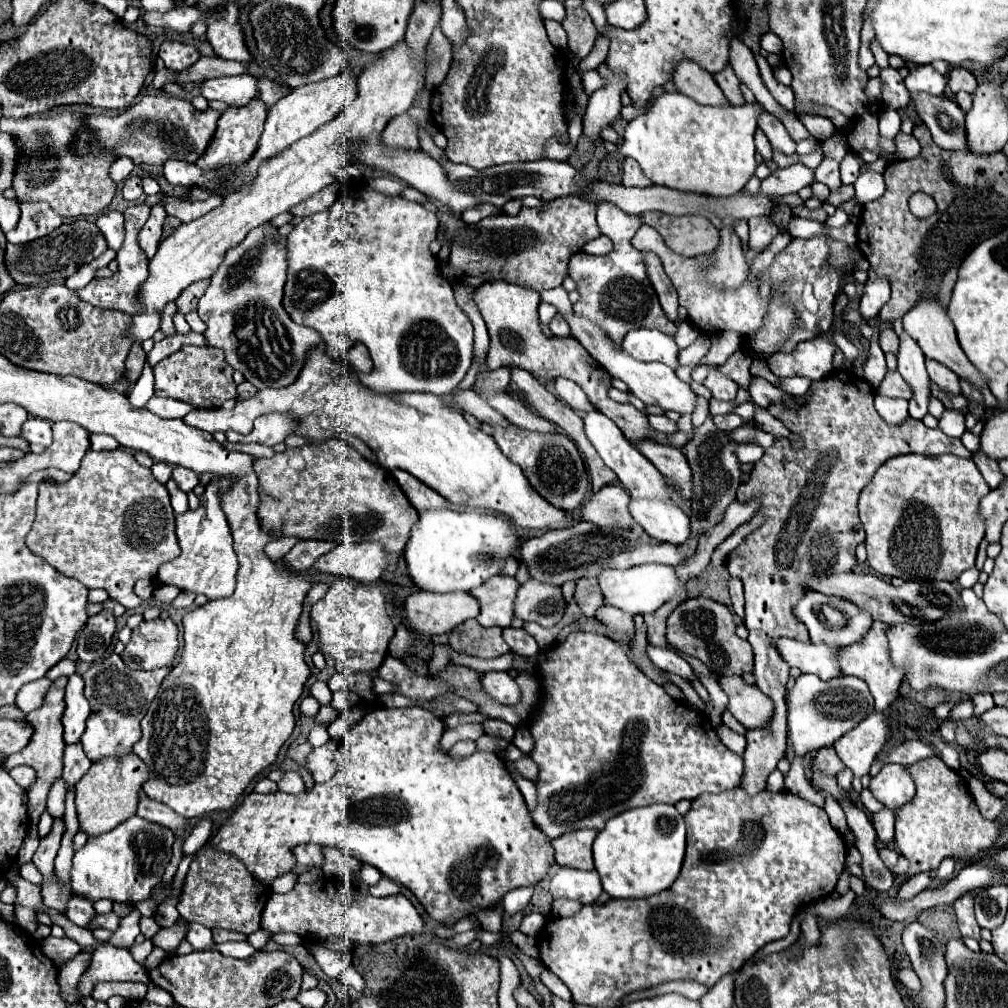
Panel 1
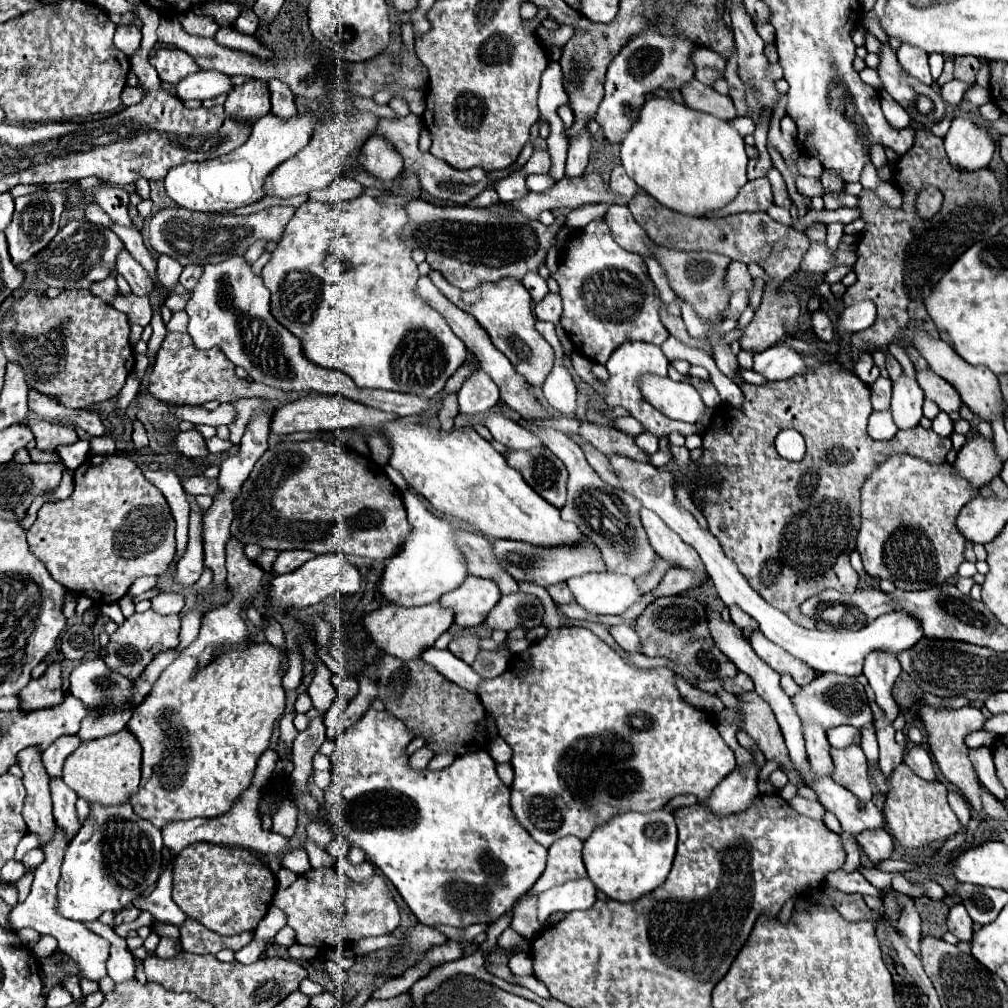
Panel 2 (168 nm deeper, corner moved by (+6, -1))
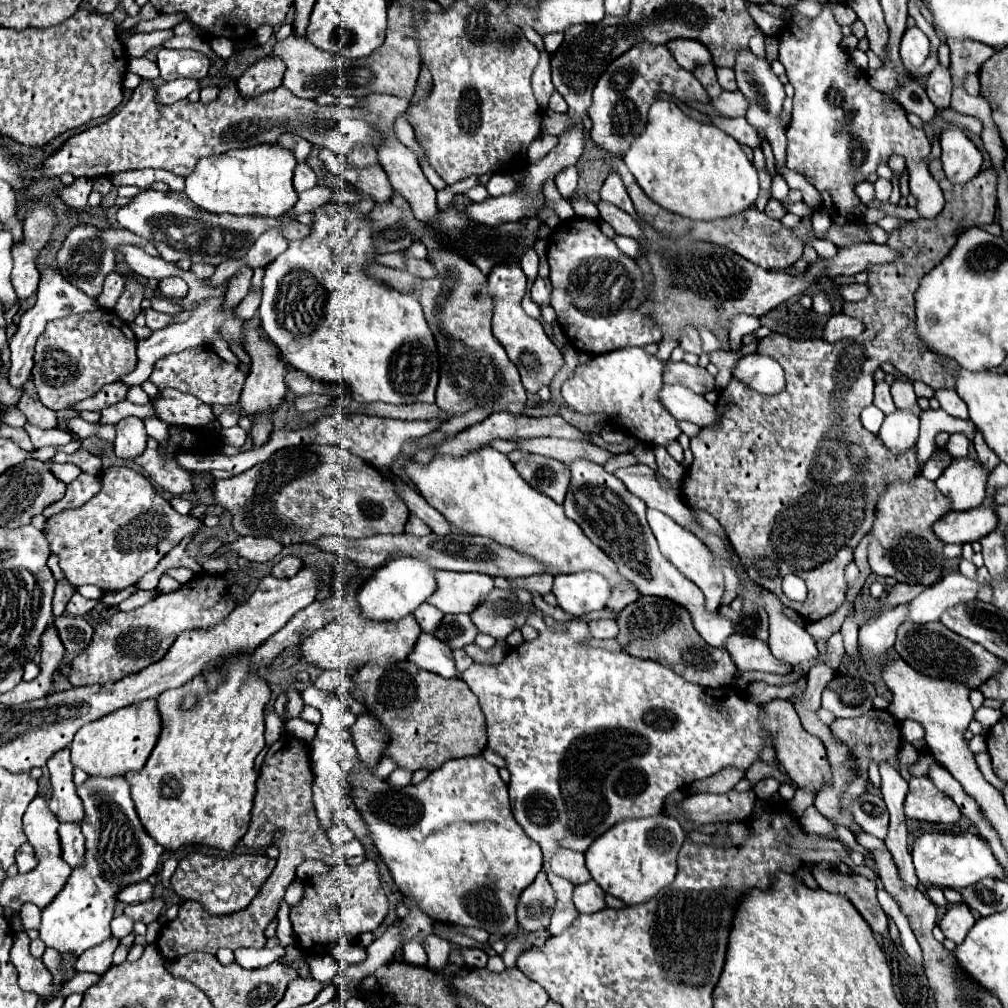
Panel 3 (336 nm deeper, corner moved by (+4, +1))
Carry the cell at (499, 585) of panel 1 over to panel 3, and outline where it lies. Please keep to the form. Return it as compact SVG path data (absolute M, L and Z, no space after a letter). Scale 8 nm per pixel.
M435 571L437 589L427 603L443 613L471 613L493 589L493 577L483 573Z

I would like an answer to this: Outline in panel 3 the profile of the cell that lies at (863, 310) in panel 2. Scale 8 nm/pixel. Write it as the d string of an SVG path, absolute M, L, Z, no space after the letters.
M837 313L837 315L831 315L831 319L827 321L823 329L823 341L835 343L841 339L855 339L861 333L863 333L863 323L859 319L849 317L845 313Z

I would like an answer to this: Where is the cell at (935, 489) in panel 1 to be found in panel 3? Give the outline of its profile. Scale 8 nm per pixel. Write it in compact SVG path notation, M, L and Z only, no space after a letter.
M923 475L889 485L877 505L873 541L869 545L871 571L881 577L893 577L901 583L933 585L941 577L941 565L945 559L941 555L943 543L935 537L931 527L949 511L949 499L941 495L935 483L927 481Z

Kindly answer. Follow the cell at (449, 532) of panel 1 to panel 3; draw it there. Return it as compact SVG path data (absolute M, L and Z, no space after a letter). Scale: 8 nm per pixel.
M395 557L387 561L375 575L361 587L357 595L359 611L367 619L375 621L399 621L413 613L435 591L435 569L415 557Z

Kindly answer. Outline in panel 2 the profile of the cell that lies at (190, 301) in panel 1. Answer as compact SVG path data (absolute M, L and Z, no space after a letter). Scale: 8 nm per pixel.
M189 265L189 267L183 269L179 283L181 283L187 291L191 291L191 289L195 289L201 273L203 273L203 267L201 267L201 265Z

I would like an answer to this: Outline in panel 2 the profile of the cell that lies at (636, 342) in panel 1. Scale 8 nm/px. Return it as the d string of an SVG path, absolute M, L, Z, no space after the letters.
M627 341L625 345L619 345L613 355L609 357L607 361L607 371L609 371L609 381L603 383L607 393L605 393L605 401L609 407L615 407L615 405L621 405L625 407L635 419L639 419L645 429L657 437L663 437L663 435L669 435L673 431L679 431L683 435L691 435L691 433L703 433L701 429L697 429L695 423L681 423L681 421L671 421L669 417L665 417L663 413L659 413L655 407L651 407L639 393L639 387L637 387L637 379L643 375L643 373L655 373L655 375L661 375L665 377L667 375L667 365L669 365L669 359L663 355L661 347L657 345L649 345L645 341Z

